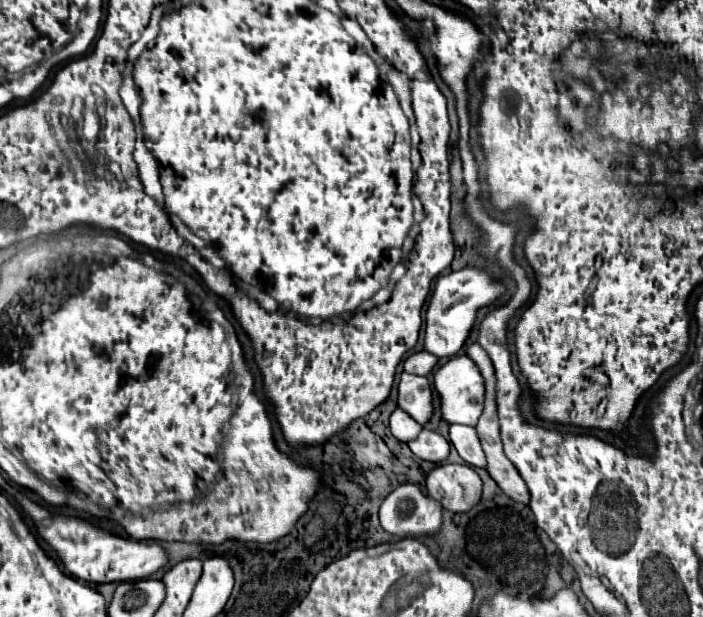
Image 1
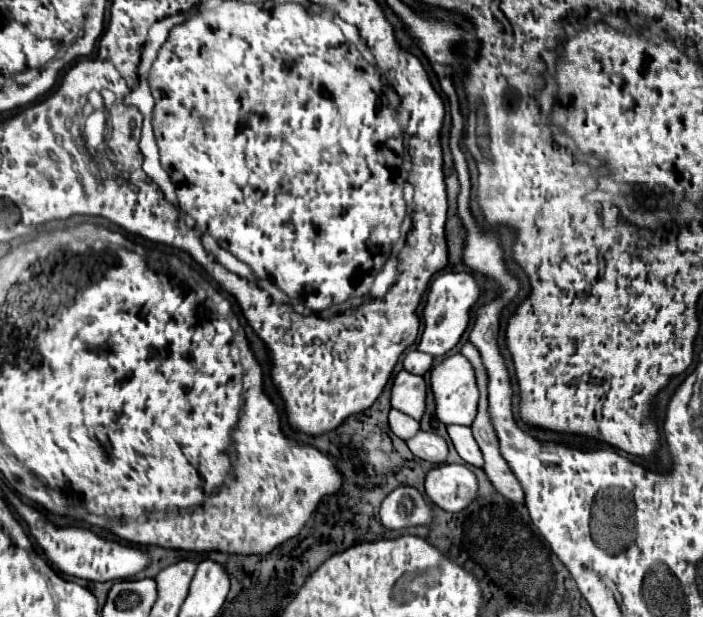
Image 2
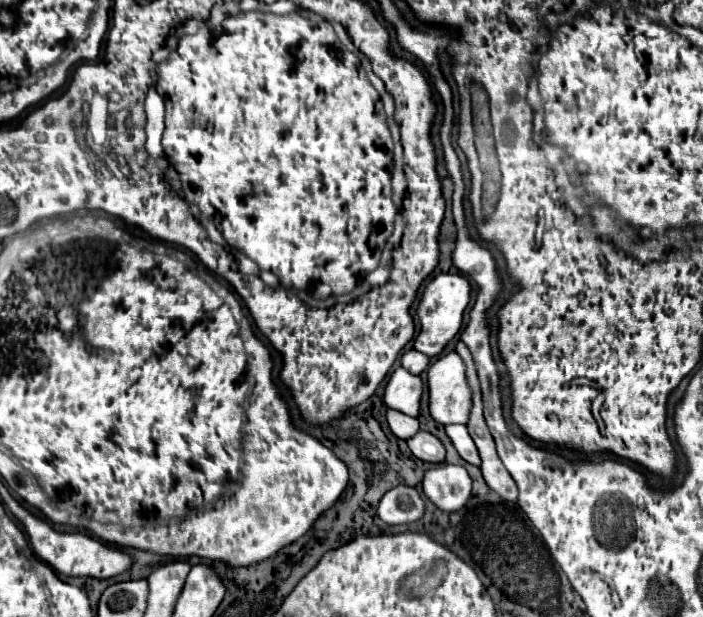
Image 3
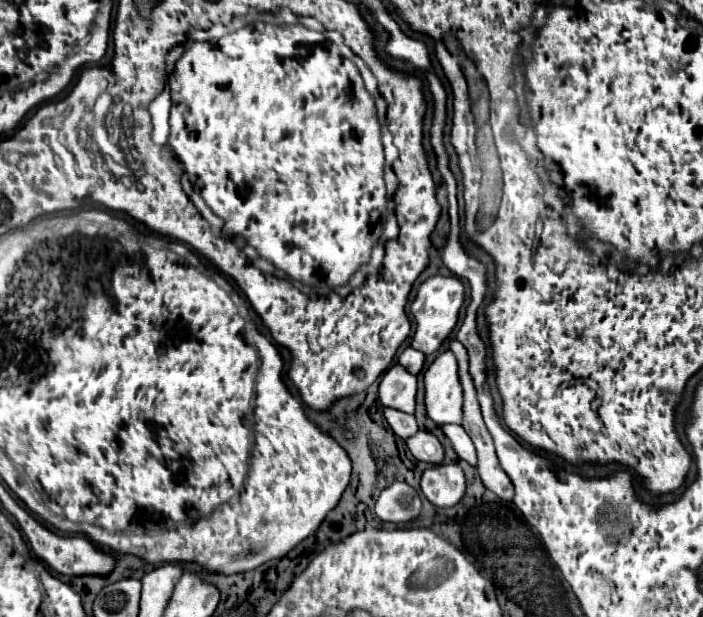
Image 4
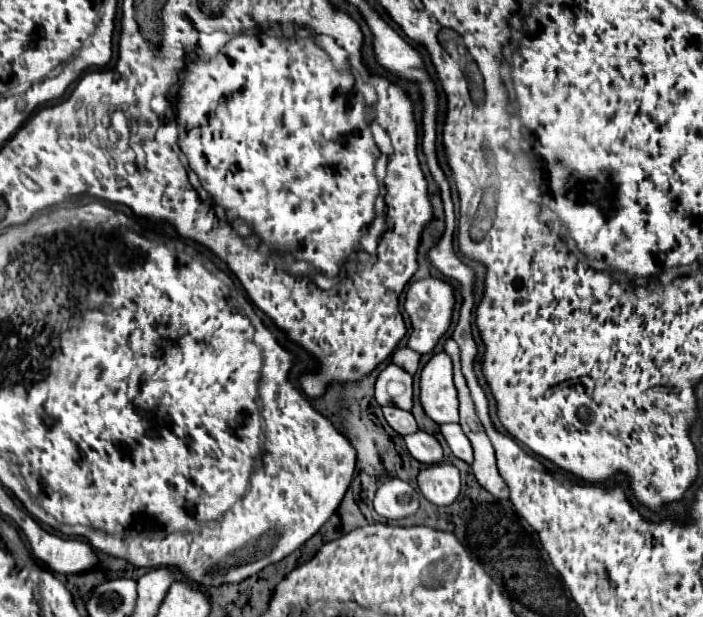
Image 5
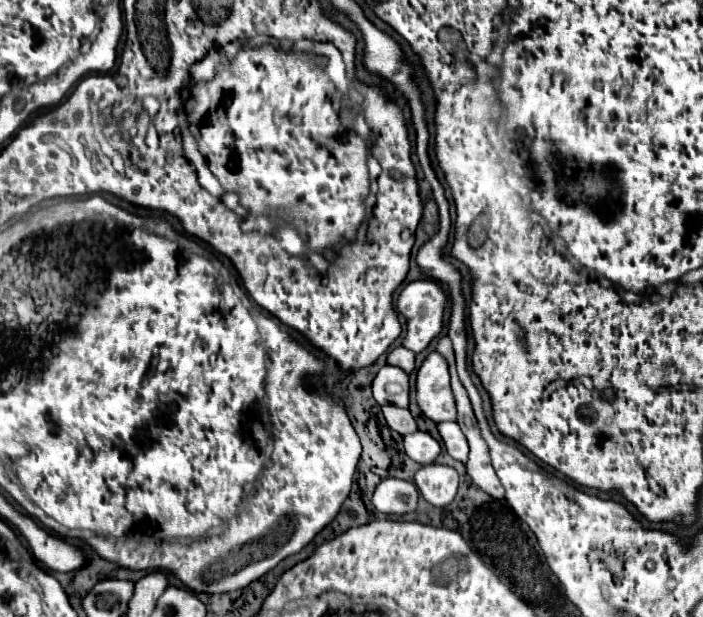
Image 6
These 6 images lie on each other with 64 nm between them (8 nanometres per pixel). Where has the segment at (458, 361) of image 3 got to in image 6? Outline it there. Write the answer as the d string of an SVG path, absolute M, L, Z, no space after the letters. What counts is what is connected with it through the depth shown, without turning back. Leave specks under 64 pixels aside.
M430 352L416 376L416 402L424 416L430 420L446 422L456 420L454 412L454 394L450 392L450 374L448 364L438 356L438 352Z

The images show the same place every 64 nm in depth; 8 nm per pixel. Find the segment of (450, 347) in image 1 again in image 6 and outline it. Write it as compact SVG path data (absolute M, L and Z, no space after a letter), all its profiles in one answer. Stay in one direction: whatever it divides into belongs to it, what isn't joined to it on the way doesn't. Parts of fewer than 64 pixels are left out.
M416 280L404 286L398 296L398 312L406 318L406 336L402 346L422 352L442 330L446 292L438 282Z

